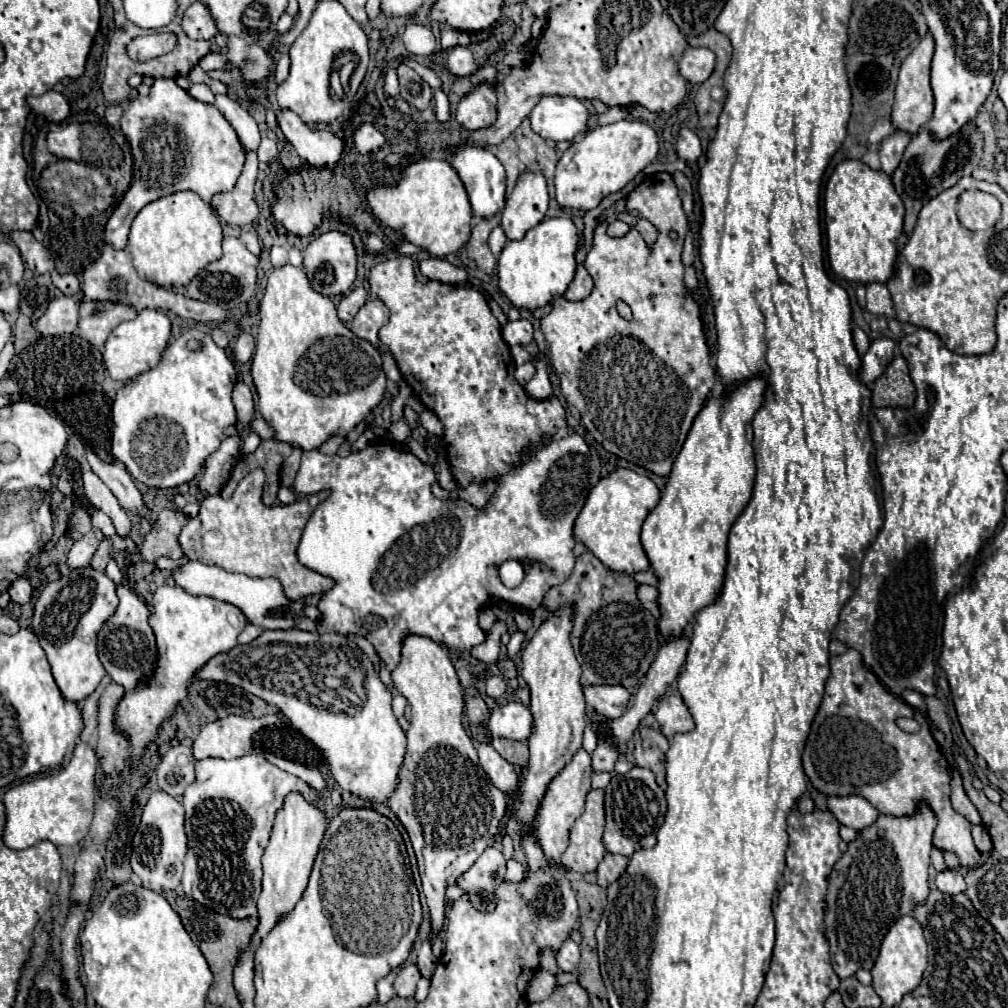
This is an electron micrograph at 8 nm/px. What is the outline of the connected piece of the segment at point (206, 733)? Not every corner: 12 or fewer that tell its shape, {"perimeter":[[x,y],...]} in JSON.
{"perimeter":[[275,714],[229,715],[207,723],[193,741],[197,759],[237,759],[253,735],[274,727]]}

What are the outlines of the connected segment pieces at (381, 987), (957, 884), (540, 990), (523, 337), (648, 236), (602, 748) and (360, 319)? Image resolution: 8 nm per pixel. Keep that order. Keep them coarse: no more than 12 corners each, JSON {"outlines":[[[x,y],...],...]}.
{"outlines":[[[395,973],[377,983],[379,1003],[395,997],[393,981]],[[955,869],[937,873],[935,885],[947,895],[967,891],[963,875]],[[545,969],[527,987],[529,1003],[545,1001],[557,987]],[[527,319],[507,321],[503,339],[527,345],[533,339],[533,325]],[[639,219],[635,228],[648,244],[656,241],[657,230],[648,220]],[[599,741],[593,757],[593,771],[613,771],[619,755]],[[369,299],[355,315],[351,331],[371,341],[387,325],[389,309],[379,299]]]}

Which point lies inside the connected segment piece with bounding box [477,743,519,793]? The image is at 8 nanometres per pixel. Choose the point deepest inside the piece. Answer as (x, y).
(502, 773)

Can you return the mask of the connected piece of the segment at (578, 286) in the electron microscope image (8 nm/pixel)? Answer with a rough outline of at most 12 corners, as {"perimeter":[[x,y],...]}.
{"perimeter":[[583,265],[565,291],[567,301],[583,301],[595,283]]}

